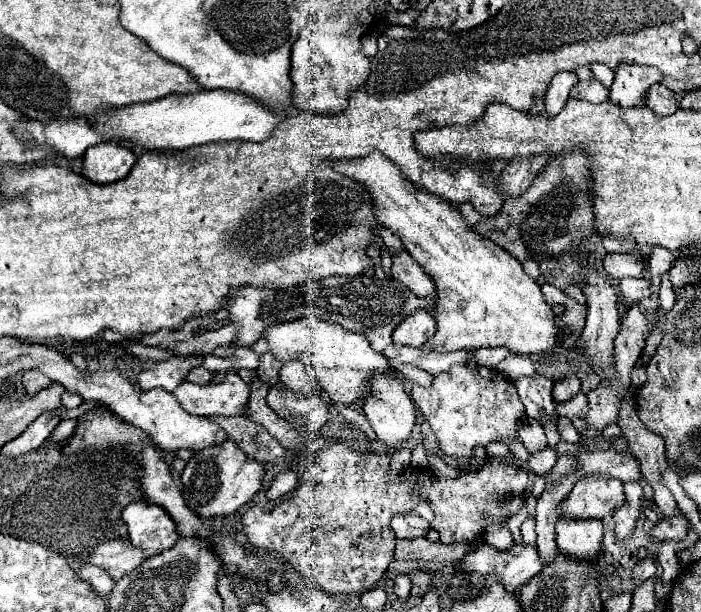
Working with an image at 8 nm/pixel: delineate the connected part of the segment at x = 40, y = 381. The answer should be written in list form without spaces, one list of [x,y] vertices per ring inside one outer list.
[[[32,370],[32,372],[26,372],[26,374],[22,376],[22,384],[24,384],[24,390],[28,392],[28,396],[34,396],[34,394],[38,394],[42,388],[46,388],[46,386],[50,384],[50,380],[48,380],[42,372]]]

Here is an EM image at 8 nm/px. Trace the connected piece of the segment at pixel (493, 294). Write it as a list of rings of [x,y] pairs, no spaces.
[[[378,152],[364,158],[336,160],[336,172],[356,180],[372,198],[376,222],[396,234],[406,252],[432,276],[436,286],[436,334],[422,352],[454,352],[506,346],[518,354],[552,352],[558,344],[552,306],[544,302],[540,286],[524,274],[522,264],[502,246],[480,236],[454,204],[416,188],[390,158]]]

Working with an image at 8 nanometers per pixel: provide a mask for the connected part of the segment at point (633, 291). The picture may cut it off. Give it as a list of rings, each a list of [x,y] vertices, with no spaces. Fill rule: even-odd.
[[[624,278],[620,282],[620,302],[624,306],[632,306],[650,294],[650,280],[646,278]]]

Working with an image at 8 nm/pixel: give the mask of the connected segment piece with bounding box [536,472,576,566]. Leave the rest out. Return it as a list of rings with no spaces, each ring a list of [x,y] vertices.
[[[576,472],[568,478],[564,478],[562,482],[554,482],[554,484],[546,484],[544,492],[538,498],[538,506],[536,506],[536,532],[538,532],[538,550],[540,556],[544,560],[544,566],[548,566],[554,556],[558,554],[556,548],[556,530],[554,524],[558,520],[558,504],[560,500],[564,500],[568,496],[568,492],[572,490],[572,484],[576,482]]]

